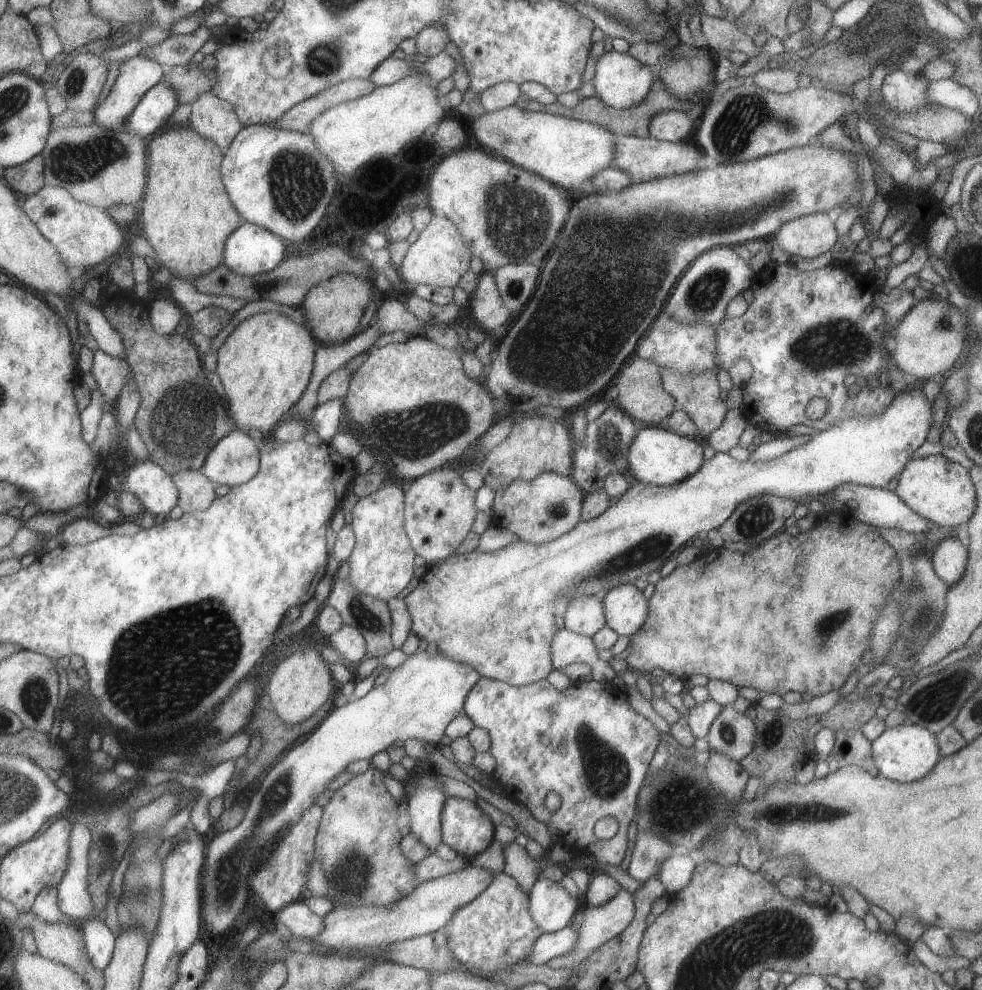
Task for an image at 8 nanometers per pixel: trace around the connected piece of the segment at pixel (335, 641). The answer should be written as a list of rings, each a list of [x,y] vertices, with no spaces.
[[[344,623],[337,632],[328,636],[327,643],[341,656],[342,662],[361,662],[361,658],[367,652],[361,634],[355,628]]]

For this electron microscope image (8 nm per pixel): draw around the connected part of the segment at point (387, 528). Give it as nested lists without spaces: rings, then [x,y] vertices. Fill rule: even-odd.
[[[386,482],[376,492],[359,498],[350,512],[354,546],[347,560],[347,580],[357,592],[387,602],[395,598],[413,577],[415,552],[403,529],[404,494],[395,482]]]

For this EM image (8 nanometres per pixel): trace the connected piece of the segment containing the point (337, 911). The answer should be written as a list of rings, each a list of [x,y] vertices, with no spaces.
[[[465,866],[461,870],[421,882],[413,892],[399,898],[399,902],[389,906],[363,906],[359,908],[333,908],[323,916],[323,930],[309,939],[315,944],[325,944],[327,948],[373,948],[379,944],[408,940],[434,931],[442,930],[455,908],[469,904],[483,892],[493,880],[493,872],[484,868]]]

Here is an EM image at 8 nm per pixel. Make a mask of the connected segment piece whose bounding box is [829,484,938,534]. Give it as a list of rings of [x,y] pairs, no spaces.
[[[841,484],[839,488],[829,492],[829,498],[831,498],[831,502],[833,500],[841,500],[841,502],[845,503],[848,500],[853,500],[858,506],[858,521],[878,529],[898,528],[903,530],[903,532],[910,532],[911,534],[925,534],[930,529],[938,529],[931,521],[919,516],[919,514],[915,514],[893,491],[888,491],[887,489],[858,484]]]

